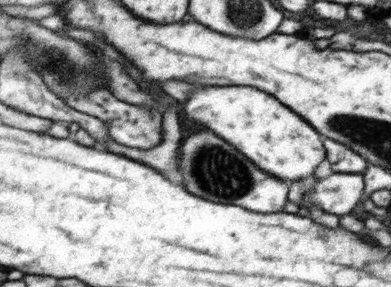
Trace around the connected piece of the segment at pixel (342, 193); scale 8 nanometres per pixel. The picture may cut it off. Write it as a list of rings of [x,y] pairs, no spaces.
[[[329,174],[327,178],[317,180],[301,195],[301,208],[315,206],[325,214],[338,217],[348,214],[355,208],[363,192],[362,174]]]

